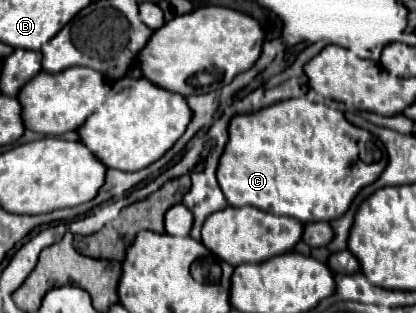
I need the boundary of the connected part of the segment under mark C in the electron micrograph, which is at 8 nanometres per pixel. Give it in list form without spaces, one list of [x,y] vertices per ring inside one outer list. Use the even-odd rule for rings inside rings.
[[[288,99],[254,113],[236,115],[228,131],[230,141],[218,165],[218,183],[226,201],[232,207],[250,205],[266,213],[294,217],[302,223],[340,219],[354,197],[366,185],[372,185],[388,165],[388,153],[380,139],[348,123],[340,111],[306,99]]]

